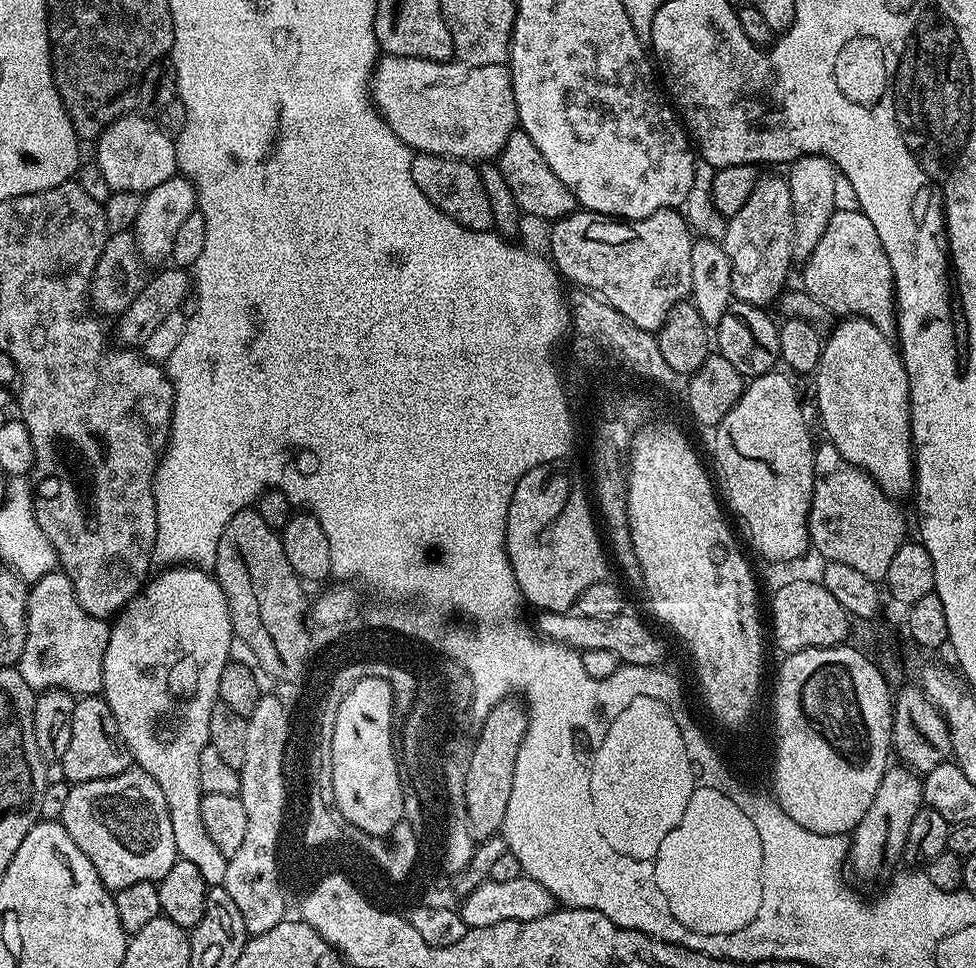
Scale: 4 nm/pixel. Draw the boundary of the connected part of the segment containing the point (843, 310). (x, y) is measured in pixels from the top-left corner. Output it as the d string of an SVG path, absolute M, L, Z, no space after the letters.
M836 211L830 218L822 238L803 261L803 291L813 296L837 317L864 316L882 334L896 335L896 293L892 290L890 258L882 250L882 242L874 231L870 218L862 211Z

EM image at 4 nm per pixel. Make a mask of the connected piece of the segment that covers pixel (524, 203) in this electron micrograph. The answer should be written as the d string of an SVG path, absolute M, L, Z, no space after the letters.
M523 130L514 131L510 138L506 138L506 146L499 154L498 163L502 178L506 178L506 186L510 186L510 194L514 194L514 202L518 202L525 217L537 216L540 220L555 222L577 211L578 205L571 190L560 181L558 174L554 174L554 170L550 170L550 166L546 166L546 158L542 158L538 146L530 142Z

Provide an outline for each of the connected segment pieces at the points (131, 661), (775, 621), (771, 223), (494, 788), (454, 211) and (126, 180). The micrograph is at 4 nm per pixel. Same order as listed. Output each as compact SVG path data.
M168 566L160 571L164 572L158 573L157 576L155 573L141 588L140 593L129 602L127 608L111 621L106 642L106 654L102 658L102 682L104 683L102 695L114 714L114 722L118 722L118 730L126 742L129 757L134 761L135 767L139 771L150 774L150 778L154 778L154 782L158 782L158 786L162 790L162 798L166 798L170 822L174 826L177 857L186 862L194 862L194 866L198 866L198 870L202 870L202 878L208 876L205 881L209 886L220 886L223 885L226 878L228 857L222 854L222 850L218 850L218 846L214 846L214 838L210 838L210 834L206 834L204 823L200 817L202 798L206 794L200 789L198 782L198 758L202 754L202 750L209 747L210 714L218 703L218 678L222 678L222 670L230 663L230 646L234 639L232 619L226 602L226 594L211 571L195 566Z
M792 580L772 596L772 636L781 653L791 654L807 648L835 648L848 636L848 611L834 599L823 583L812 580Z
M761 175L750 198L739 210L727 217L722 243L732 267L732 295L737 300L757 306L768 303L779 294L794 265L792 239L794 222L790 210L790 190L783 175Z
M515 704L500 705L488 720L484 737L468 776L468 795L470 795L472 828L482 836L489 834L505 815L505 801L508 796L508 777L512 763L516 761L522 738L526 734L528 718L523 718Z
M416 152L412 157L412 173L414 182L438 210L442 210L450 218L454 218L462 226L475 232L491 232L494 228L494 214L490 211L490 198L486 198L486 186L482 186L482 178L475 163L467 160L456 160L452 156L439 156L429 152Z
M125 114L112 123L100 135L95 145L94 161L101 168L102 175L113 193L145 193L154 190L162 182L177 175L176 146L173 137L163 132L159 123L147 115Z

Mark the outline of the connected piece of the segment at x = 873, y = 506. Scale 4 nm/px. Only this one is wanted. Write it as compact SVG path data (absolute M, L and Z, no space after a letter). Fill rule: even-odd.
M830 442L817 443L814 454L814 482L813 500L810 502L808 530L811 547L816 548L816 552L824 562L842 562L845 566L850 566L853 570L858 570L866 574L866 578L877 582L887 581L890 562L894 554L906 543L904 536L908 532L908 524L904 521L904 512L899 508L897 501L888 496L854 462L842 458L842 454Z

